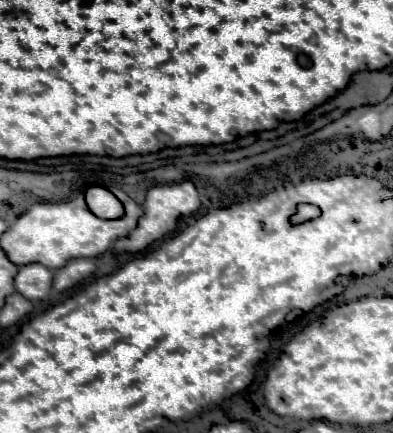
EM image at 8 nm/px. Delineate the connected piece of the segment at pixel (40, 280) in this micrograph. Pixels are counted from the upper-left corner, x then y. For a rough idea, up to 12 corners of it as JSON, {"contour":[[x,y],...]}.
{"contour":[[40,263],[18,267],[14,287],[30,301],[46,299],[52,273]]}

